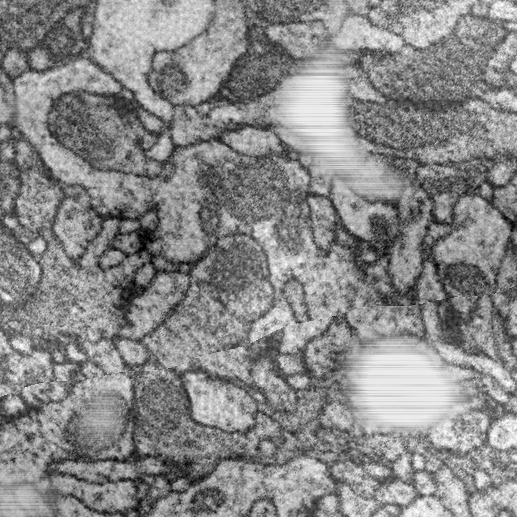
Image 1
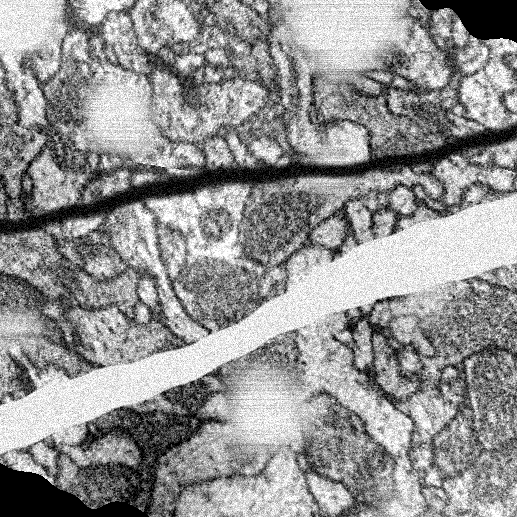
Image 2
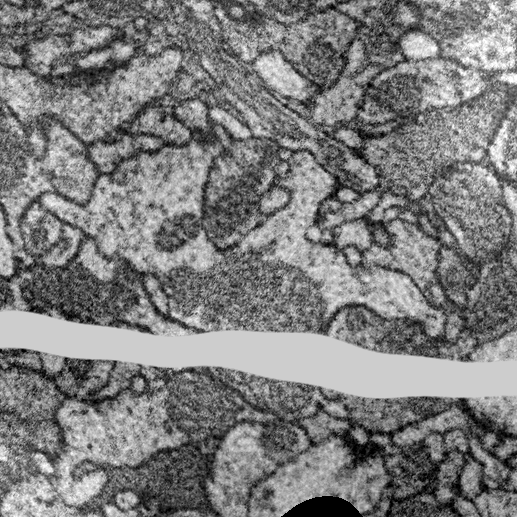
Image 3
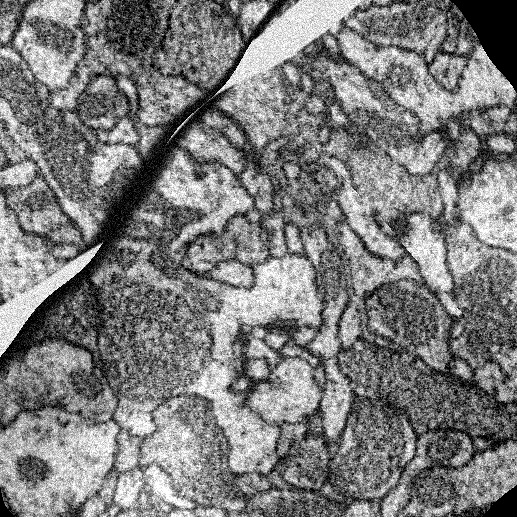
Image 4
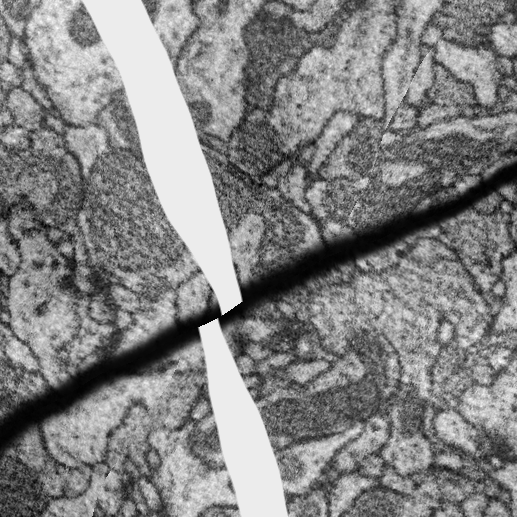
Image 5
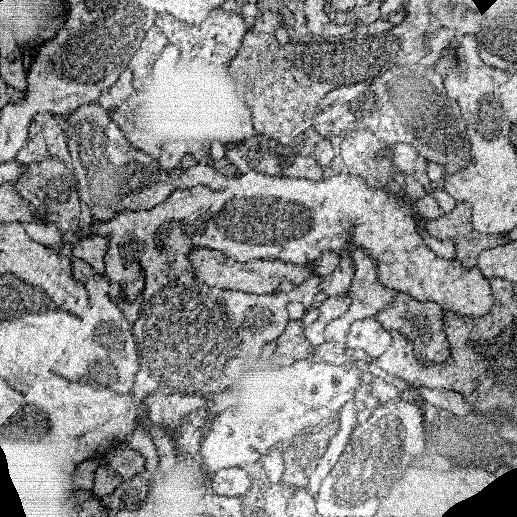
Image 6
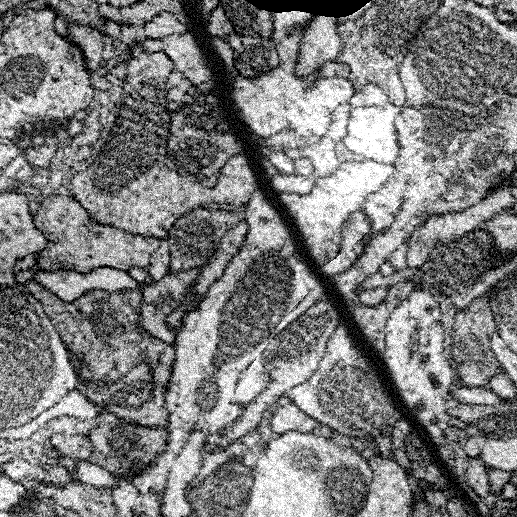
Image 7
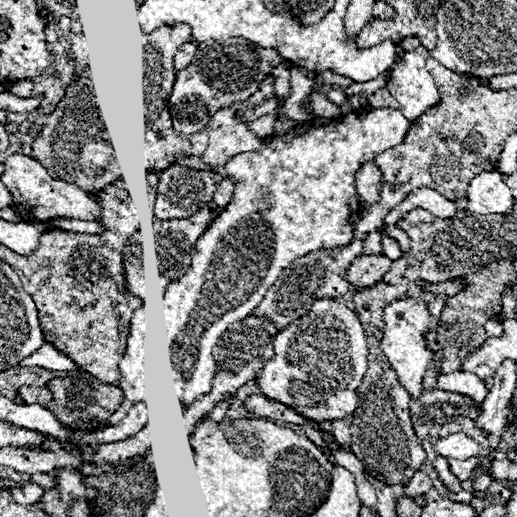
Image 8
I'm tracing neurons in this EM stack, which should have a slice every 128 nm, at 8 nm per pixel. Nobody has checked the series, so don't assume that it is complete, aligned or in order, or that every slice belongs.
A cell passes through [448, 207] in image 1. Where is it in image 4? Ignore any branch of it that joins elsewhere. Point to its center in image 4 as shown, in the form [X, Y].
[125, 133]

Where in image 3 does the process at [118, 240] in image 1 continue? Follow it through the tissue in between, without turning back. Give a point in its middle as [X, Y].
[352, 235]

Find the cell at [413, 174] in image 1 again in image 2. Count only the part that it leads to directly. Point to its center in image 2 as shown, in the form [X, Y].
[92, 255]

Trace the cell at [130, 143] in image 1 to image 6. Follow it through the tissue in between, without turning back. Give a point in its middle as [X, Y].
[184, 416]

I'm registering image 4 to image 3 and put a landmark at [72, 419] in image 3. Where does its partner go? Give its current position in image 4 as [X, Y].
[0, 219]

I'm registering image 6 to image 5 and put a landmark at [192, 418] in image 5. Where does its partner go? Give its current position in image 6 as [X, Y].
[455, 198]

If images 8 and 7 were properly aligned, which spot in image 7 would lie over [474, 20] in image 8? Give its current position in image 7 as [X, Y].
[445, 69]

